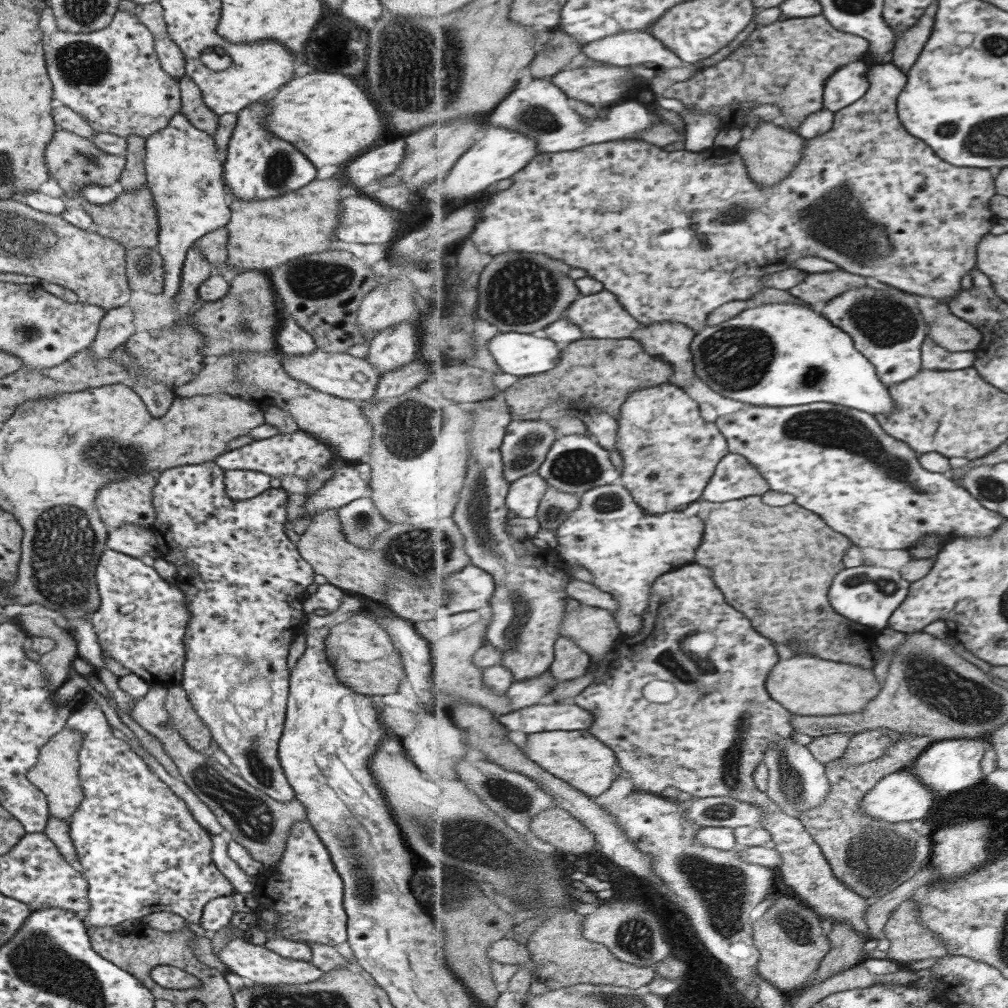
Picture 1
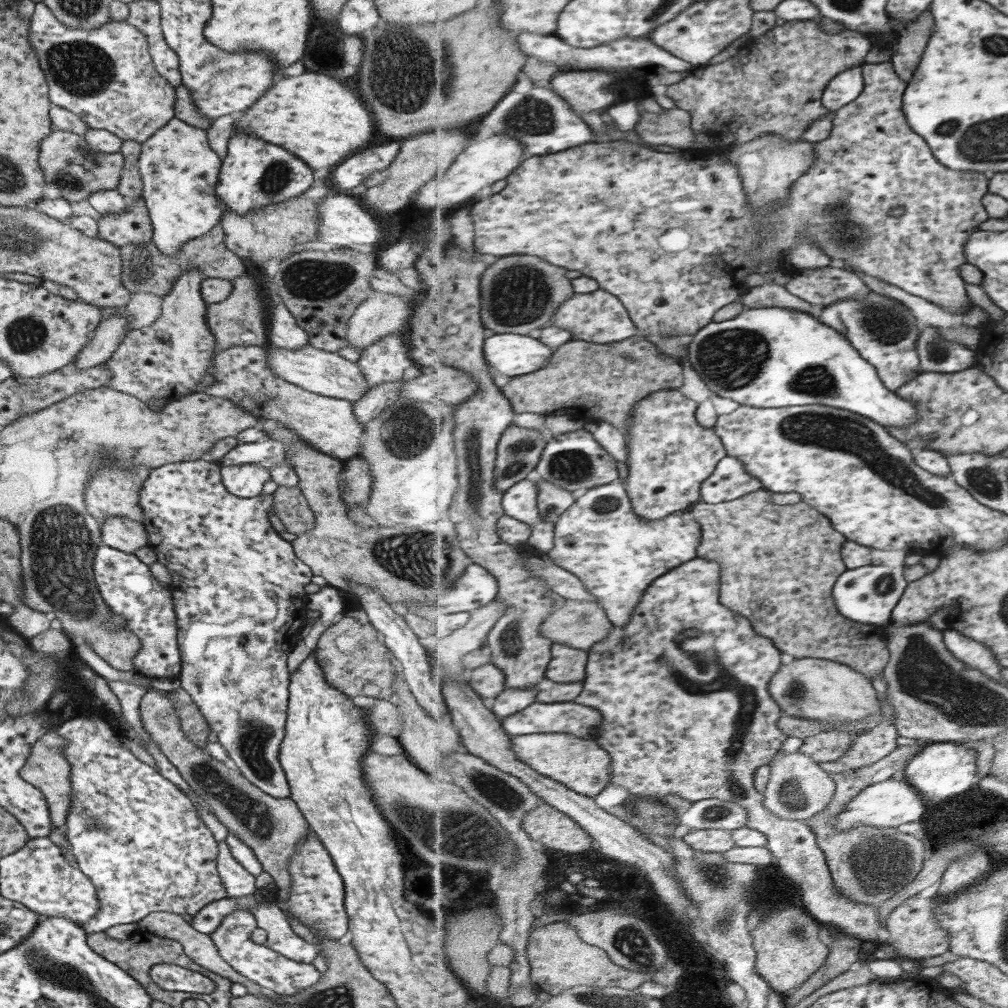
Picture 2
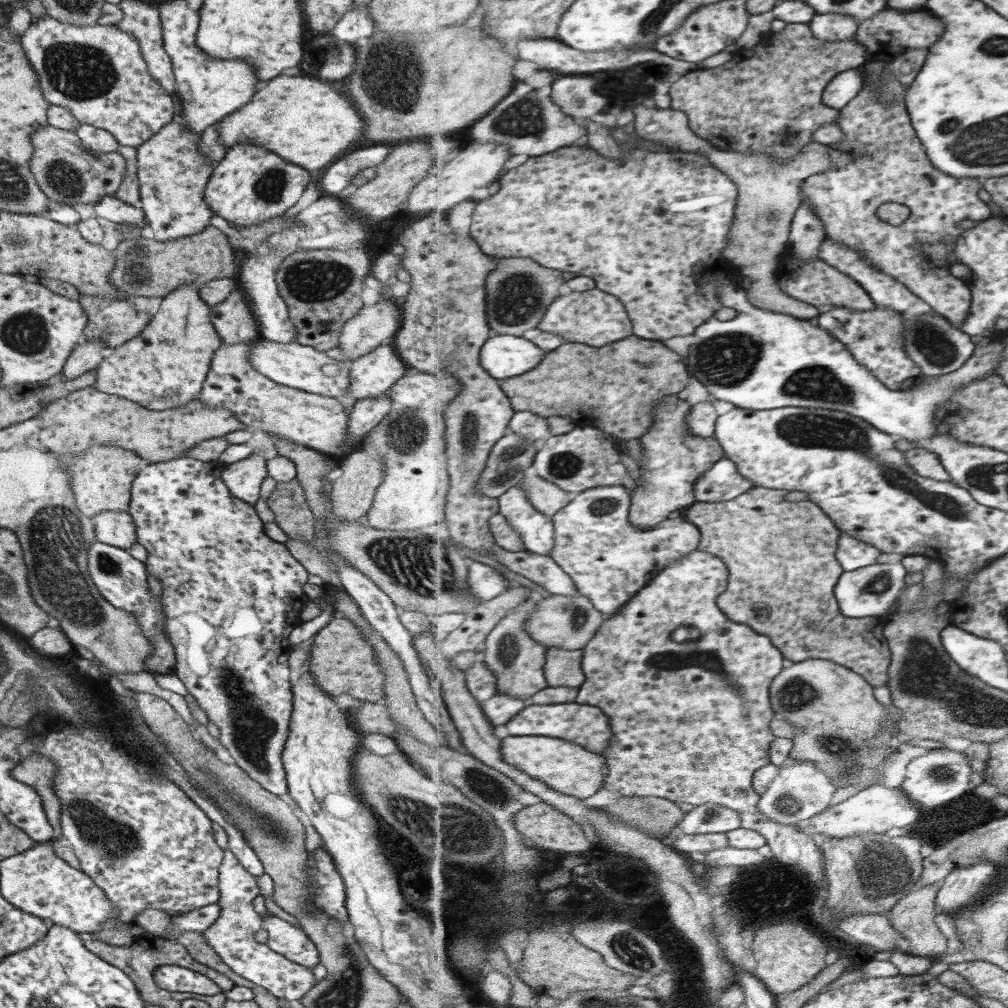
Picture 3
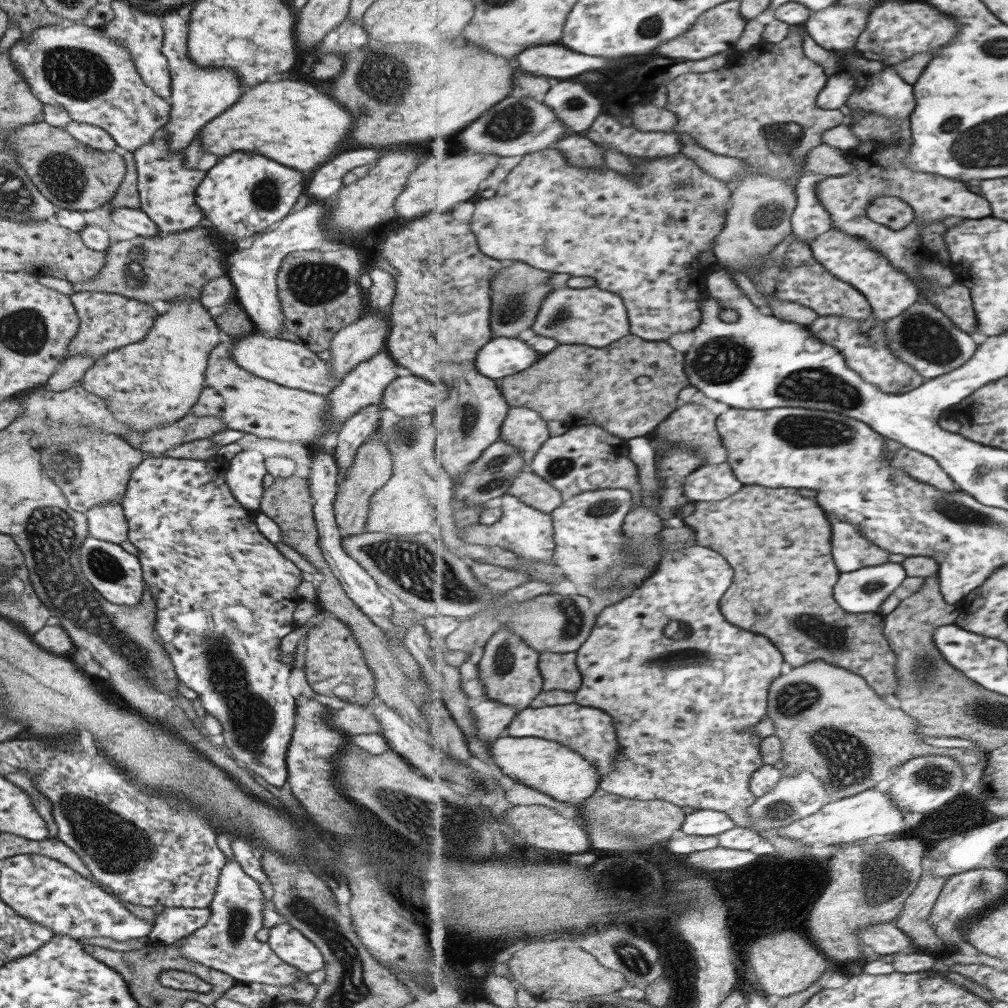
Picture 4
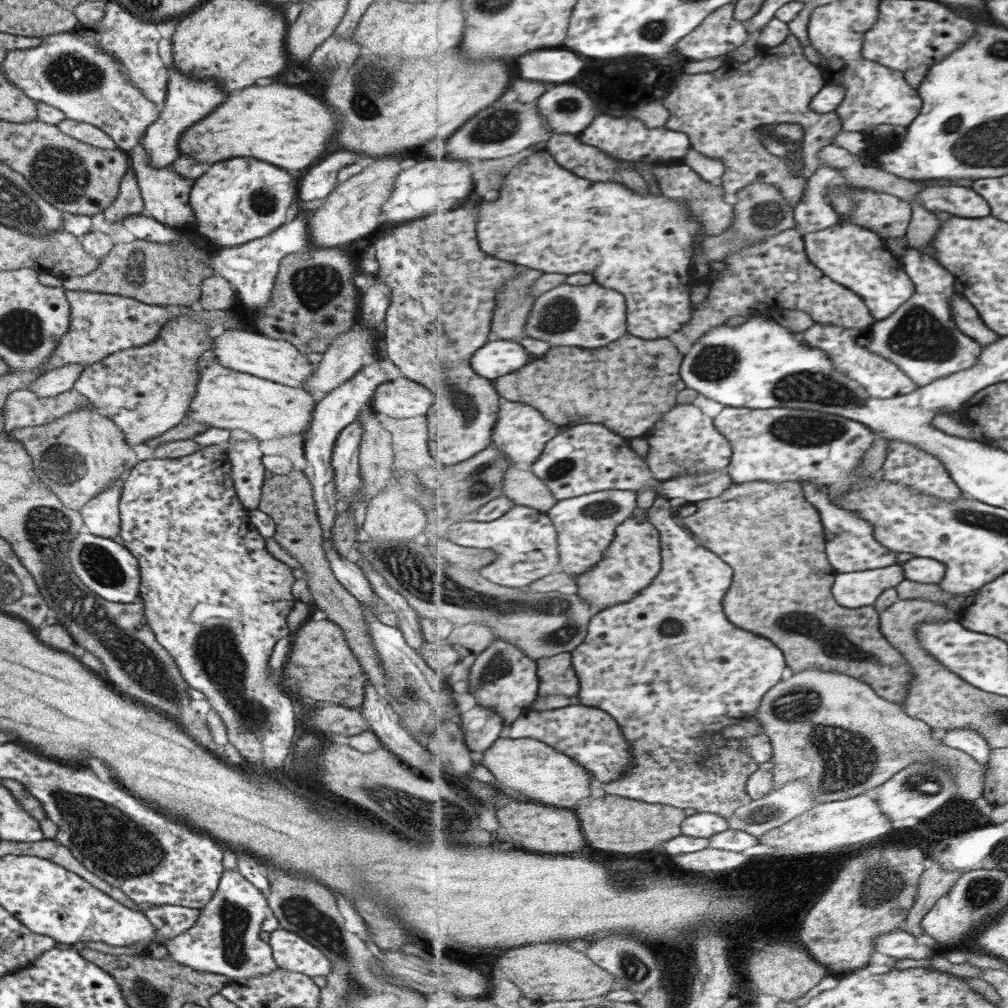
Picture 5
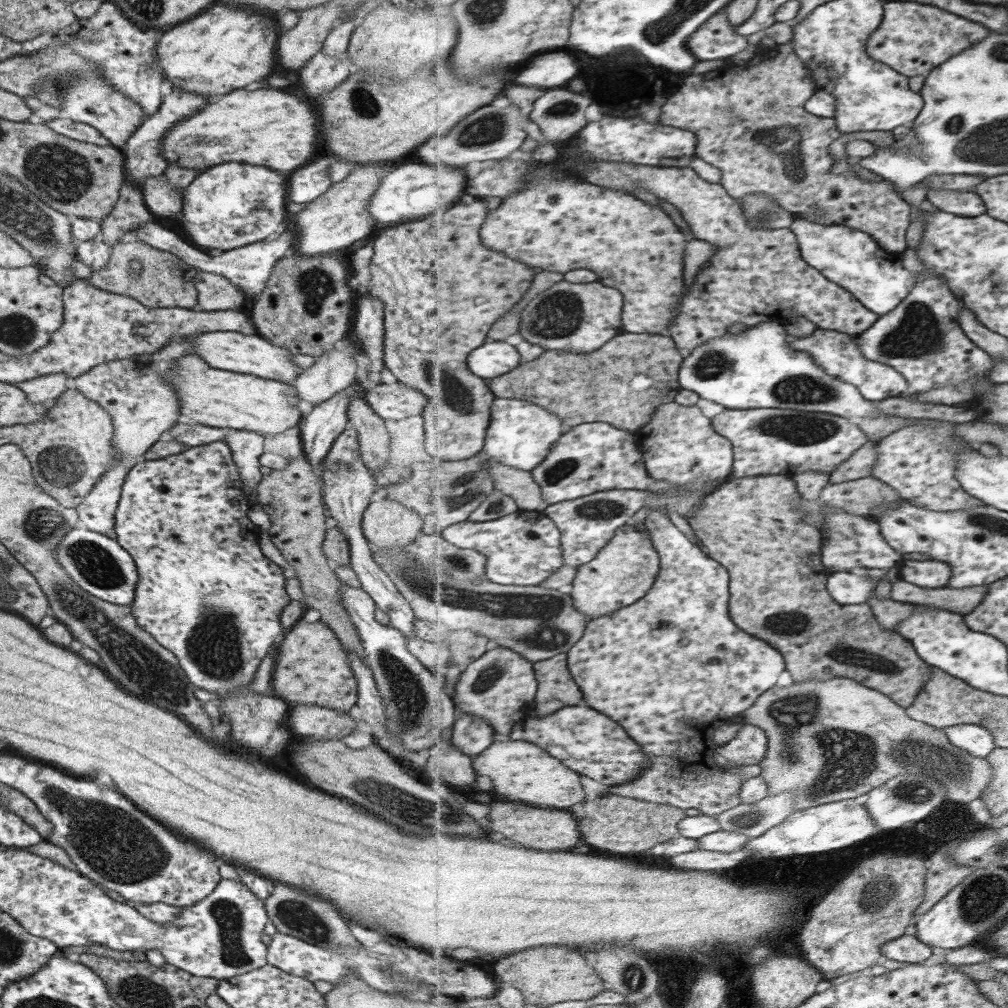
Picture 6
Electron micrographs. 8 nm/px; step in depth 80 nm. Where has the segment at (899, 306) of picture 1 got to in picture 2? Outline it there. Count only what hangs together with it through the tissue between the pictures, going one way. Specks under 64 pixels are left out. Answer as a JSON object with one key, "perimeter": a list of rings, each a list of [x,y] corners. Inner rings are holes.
{"perimeter":[[[871,291],[866,299],[843,299],[825,307],[820,315],[820,320],[823,324],[836,328],[840,333],[843,333],[862,354],[862,357],[876,366],[881,380],[893,391],[903,387],[910,380],[916,379],[923,372],[917,348],[922,330],[918,324],[918,319],[909,310],[907,304]]]}

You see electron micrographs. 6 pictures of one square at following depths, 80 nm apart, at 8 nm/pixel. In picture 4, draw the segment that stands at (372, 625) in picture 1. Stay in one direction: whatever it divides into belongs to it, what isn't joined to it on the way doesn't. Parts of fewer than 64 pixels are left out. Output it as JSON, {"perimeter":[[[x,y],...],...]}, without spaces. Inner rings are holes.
{"perimeter":[[[333,616],[311,626],[305,634],[306,651],[303,672],[311,690],[322,696],[335,696],[349,704],[369,705],[374,697],[373,674],[365,666],[362,650],[348,626]]]}

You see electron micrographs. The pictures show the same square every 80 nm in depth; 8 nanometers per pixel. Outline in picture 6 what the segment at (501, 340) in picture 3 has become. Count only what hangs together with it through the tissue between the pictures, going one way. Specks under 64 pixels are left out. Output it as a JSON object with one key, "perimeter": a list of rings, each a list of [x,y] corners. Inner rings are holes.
{"perimeter":[[[487,340],[468,356],[468,367],[482,379],[507,375],[520,366],[519,350],[504,341]]]}

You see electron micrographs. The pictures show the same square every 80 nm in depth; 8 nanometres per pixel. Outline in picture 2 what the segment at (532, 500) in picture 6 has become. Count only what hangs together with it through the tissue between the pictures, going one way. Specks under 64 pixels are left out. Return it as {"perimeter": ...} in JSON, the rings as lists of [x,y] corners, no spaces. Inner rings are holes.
{"perimeter":[[[544,479],[538,481],[538,507],[541,518],[555,525],[575,504],[575,496],[571,491],[555,486]]]}

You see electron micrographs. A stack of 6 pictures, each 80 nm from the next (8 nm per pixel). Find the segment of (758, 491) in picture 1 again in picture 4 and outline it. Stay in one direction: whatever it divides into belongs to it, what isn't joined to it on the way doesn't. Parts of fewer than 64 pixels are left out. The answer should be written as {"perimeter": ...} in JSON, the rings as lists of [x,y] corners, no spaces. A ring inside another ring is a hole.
{"perimeter":[[[728,462],[699,467],[684,482],[684,493],[694,502],[725,500],[737,494],[743,487]]]}

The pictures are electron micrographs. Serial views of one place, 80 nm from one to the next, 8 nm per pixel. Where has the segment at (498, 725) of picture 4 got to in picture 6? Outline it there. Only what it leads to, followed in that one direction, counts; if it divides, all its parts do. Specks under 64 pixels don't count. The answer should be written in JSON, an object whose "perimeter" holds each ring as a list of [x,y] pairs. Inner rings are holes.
{"perimeter":[[[461,713],[453,727],[451,742],[455,743],[465,754],[481,754],[494,742],[495,728],[483,720],[483,717]]]}

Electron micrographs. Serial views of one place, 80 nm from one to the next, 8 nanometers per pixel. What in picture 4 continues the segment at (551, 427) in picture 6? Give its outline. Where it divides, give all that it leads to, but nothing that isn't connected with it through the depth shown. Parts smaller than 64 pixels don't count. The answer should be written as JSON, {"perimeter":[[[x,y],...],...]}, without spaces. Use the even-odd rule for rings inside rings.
{"perimeter":[[[510,405],[500,440],[509,441],[521,449],[524,452],[523,458],[532,462],[544,442],[551,437],[549,420],[542,417],[536,409]]]}

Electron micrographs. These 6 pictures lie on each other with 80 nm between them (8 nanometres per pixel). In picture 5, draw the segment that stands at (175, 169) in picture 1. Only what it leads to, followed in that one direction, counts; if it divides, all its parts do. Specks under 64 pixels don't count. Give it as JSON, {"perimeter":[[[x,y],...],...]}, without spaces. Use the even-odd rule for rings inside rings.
{"perimeter":[[[137,147],[133,148],[129,153],[129,162],[134,170],[145,214],[158,221],[161,225],[173,230],[178,231],[183,227],[188,227],[191,219],[193,219],[193,212],[191,212],[189,204],[187,204],[187,198],[194,180],[185,180],[185,178],[177,176],[171,165],[160,169],[150,167],[148,165],[148,154]]]}

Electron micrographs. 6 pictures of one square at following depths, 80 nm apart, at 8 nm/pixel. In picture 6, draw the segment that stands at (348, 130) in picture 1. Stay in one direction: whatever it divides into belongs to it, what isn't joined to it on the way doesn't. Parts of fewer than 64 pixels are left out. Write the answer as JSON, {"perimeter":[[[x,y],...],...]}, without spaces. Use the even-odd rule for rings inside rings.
{"perimeter":[[[266,87],[212,96],[195,114],[176,122],[162,138],[162,155],[173,164],[202,172],[221,163],[247,163],[284,175],[311,161],[321,120],[301,98]]]}

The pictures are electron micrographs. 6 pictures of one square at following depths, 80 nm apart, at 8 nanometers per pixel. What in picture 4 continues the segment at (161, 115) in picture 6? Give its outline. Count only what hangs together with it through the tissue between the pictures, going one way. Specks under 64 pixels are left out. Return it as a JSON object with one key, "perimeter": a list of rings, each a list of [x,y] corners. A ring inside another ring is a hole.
{"perimeter":[[[189,8],[167,9],[160,13],[161,20],[165,22],[165,33],[162,35],[161,54],[165,55],[170,76],[170,111],[168,121],[158,128],[156,135],[165,137],[168,144],[168,151],[184,149],[212,118],[219,116],[235,104],[245,86],[238,79],[238,76],[229,67],[204,67],[194,63],[187,52],[187,35],[189,30]]]}

